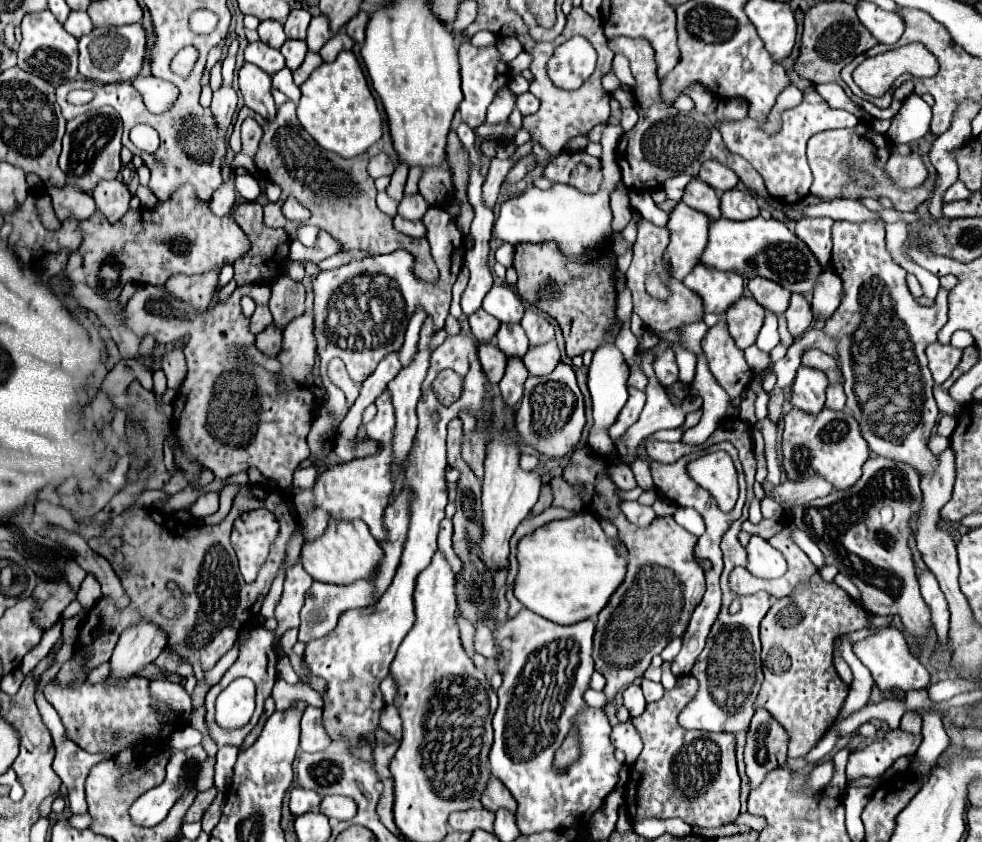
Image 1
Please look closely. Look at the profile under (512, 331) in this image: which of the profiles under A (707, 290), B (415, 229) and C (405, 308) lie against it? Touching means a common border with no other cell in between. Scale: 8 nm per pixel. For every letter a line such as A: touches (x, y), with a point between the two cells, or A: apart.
A: apart
B: apart
C: apart

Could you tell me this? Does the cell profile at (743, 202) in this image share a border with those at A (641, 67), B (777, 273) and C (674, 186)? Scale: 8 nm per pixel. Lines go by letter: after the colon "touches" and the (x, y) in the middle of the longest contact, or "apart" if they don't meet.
A: touches (750, 190)
B: touches (739, 220)
C: apart

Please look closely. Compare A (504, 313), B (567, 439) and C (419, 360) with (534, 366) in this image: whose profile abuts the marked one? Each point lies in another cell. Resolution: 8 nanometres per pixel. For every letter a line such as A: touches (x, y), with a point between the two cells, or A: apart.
A: apart
B: touches (548, 373)
C: apart

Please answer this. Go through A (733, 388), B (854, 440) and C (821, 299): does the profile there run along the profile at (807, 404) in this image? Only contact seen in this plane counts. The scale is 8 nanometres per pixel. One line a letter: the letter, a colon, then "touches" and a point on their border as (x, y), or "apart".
A: apart
B: touches (809, 412)
C: apart

